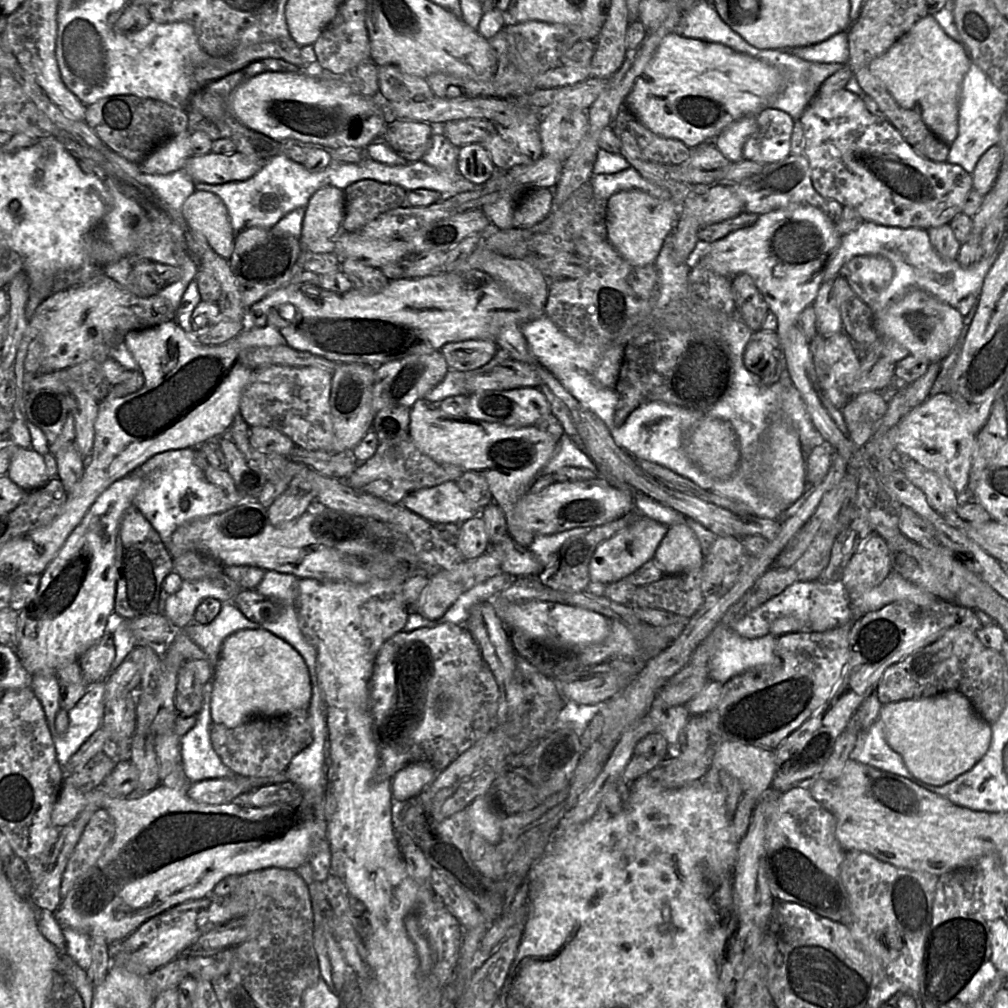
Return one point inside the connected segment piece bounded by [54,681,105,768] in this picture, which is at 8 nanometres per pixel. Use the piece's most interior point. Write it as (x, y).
(85, 717)

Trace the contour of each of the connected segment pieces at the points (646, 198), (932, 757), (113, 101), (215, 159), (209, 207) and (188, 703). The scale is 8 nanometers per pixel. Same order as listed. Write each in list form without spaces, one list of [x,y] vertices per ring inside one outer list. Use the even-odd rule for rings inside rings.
[[[639,189],[613,194],[607,204],[607,238],[632,265],[654,264],[666,237],[673,231],[680,216],[680,206],[671,197],[656,198]]]
[[[957,691],[883,704],[878,719],[884,724],[886,741],[902,757],[909,772],[933,786],[947,784],[970,770],[986,754],[992,739],[991,725]]]
[[[135,95],[110,96],[86,106],[84,122],[109,149],[135,164],[167,138],[189,130],[190,124],[186,109]]]
[[[210,152],[204,156],[191,156],[183,170],[194,182],[217,185],[246,181],[253,177],[265,162],[240,152],[232,155]]]
[[[195,191],[185,200],[181,214],[188,226],[201,234],[214,252],[229,260],[234,250],[235,233],[226,206],[218,196]]]
[[[207,657],[189,659],[183,663],[173,697],[178,715],[189,716],[199,712],[203,703],[203,689],[210,678],[212,672]]]

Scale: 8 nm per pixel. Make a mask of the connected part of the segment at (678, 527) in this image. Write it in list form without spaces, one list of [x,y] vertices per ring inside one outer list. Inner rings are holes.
[[[687,520],[669,525],[654,556],[665,575],[701,568],[704,557],[700,544]]]

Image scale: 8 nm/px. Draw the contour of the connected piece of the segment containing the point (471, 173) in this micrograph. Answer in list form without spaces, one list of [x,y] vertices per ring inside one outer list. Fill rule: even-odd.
[[[472,143],[460,147],[458,170],[469,182],[481,185],[488,183],[495,170],[495,165],[482,144]]]

